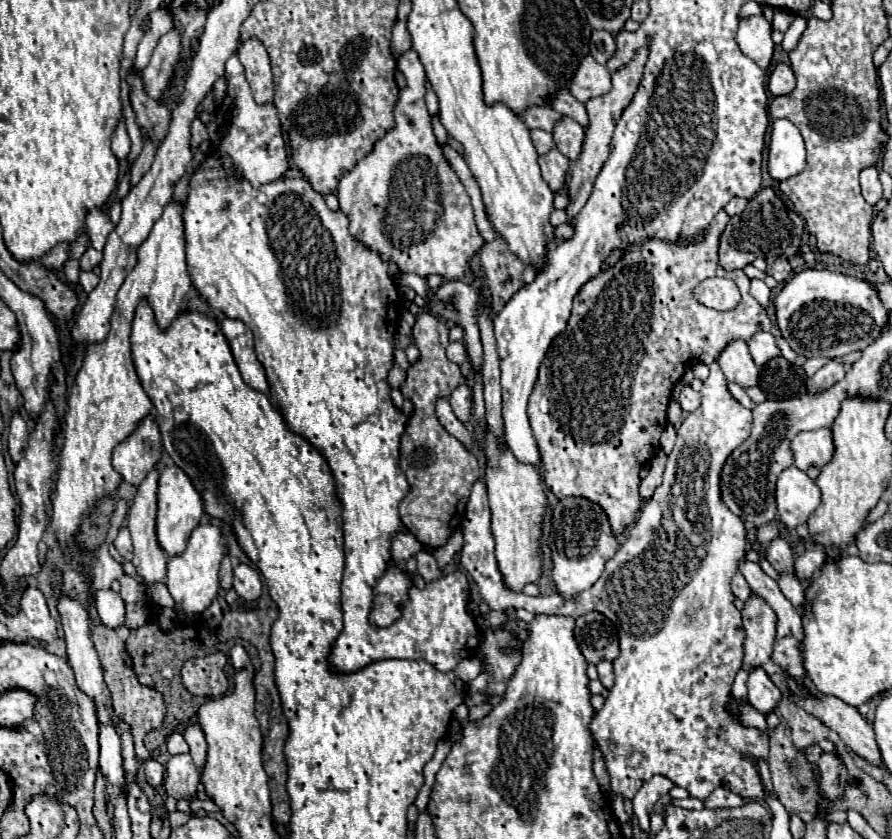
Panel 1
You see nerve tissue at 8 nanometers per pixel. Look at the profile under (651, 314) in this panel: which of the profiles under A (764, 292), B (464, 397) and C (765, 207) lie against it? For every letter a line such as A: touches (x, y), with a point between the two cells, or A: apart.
A: touches (754, 297)
B: apart
C: touches (718, 251)

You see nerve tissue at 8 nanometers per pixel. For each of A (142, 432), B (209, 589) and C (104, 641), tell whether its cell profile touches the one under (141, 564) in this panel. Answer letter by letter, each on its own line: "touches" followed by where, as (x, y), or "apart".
A: touches (149, 472)
B: touches (166, 568)
C: apart

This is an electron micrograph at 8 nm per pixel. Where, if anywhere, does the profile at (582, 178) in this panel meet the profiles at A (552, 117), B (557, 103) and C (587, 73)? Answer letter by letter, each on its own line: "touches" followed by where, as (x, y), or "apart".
A: apart
B: touches (587, 115)
C: touches (604, 93)

